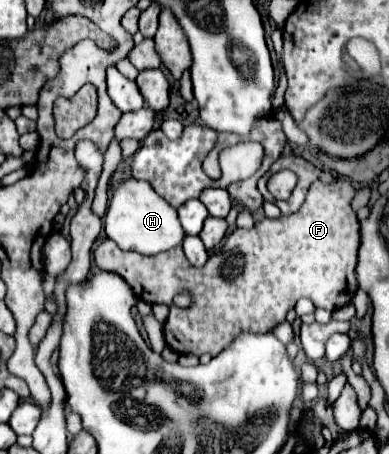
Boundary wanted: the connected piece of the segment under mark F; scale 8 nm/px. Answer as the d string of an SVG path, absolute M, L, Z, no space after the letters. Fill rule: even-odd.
M338 177L334 183L314 181L308 189L306 201L292 215L280 215L276 219L264 217L252 229L234 229L230 237L210 255L204 267L192 267L182 253L182 247L174 247L166 253L144 257L136 251L122 251L114 241L104 239L96 251L94 261L102 271L114 271L122 275L134 289L136 297L146 303L168 303L170 315L164 323L166 345L178 355L212 355L216 357L226 349L240 333L268 333L286 319L286 313L294 309L300 297L308 297L314 307L326 311L336 311L352 301L358 283L354 275L358 247L360 247L360 225L350 201L354 197L354 187L348 179ZM178 293L192 293L192 307L174 307L172 297Z

